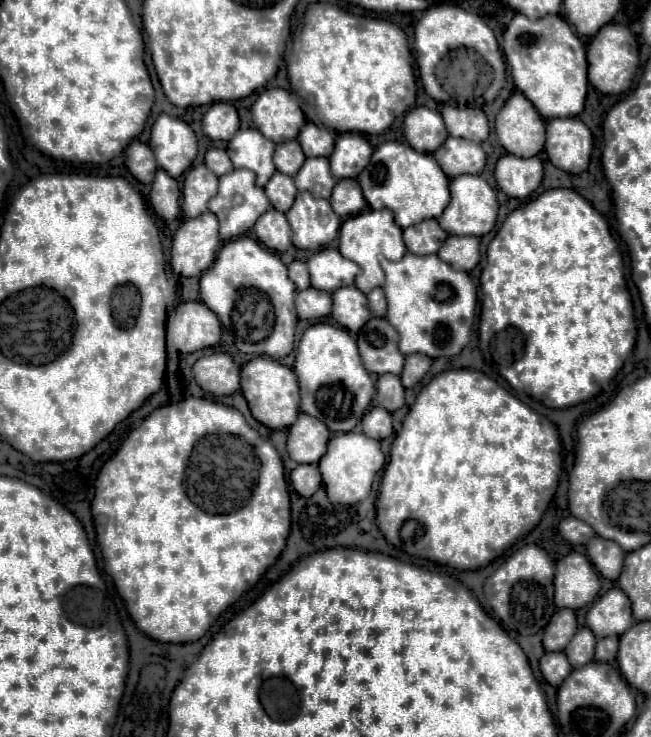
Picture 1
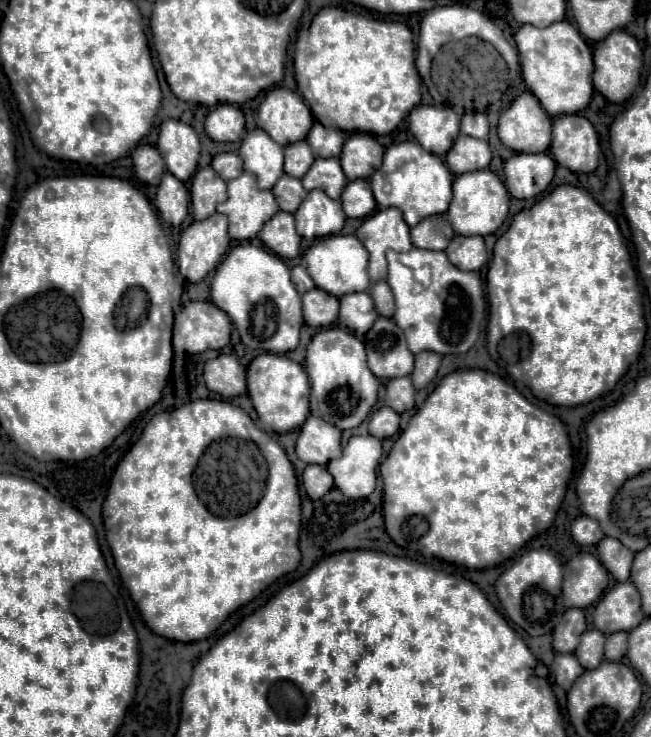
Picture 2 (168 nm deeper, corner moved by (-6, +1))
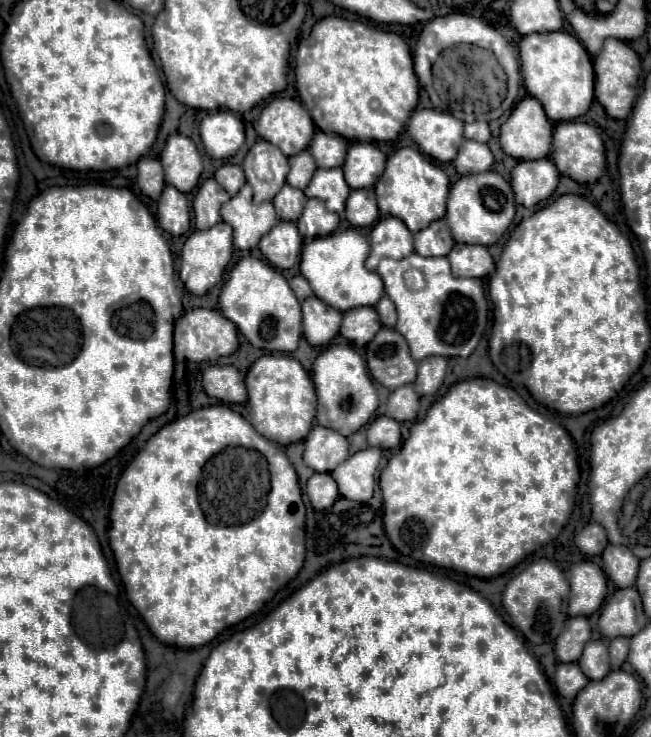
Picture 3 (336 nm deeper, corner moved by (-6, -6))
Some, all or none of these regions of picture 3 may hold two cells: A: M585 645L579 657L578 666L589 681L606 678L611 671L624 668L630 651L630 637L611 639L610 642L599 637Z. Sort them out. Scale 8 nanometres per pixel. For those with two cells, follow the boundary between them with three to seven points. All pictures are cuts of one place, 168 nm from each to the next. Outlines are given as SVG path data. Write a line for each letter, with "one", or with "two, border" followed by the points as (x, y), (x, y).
A: two, border (608, 642), (609, 663), (612, 670)

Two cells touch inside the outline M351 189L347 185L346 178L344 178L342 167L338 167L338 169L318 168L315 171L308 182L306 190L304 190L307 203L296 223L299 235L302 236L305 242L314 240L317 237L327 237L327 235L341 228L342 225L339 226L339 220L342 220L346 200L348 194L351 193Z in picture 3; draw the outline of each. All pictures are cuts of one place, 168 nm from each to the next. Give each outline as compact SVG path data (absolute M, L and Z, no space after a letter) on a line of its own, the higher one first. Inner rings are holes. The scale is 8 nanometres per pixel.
M342 167L338 169L318 168L308 182L304 194L308 198L319 198L329 211L343 216L348 194L351 193Z
M308 198L296 226L299 235L308 242L317 237L327 237L339 230L342 226L339 226L339 220L342 220L342 216L337 215L335 211L329 211L322 200Z

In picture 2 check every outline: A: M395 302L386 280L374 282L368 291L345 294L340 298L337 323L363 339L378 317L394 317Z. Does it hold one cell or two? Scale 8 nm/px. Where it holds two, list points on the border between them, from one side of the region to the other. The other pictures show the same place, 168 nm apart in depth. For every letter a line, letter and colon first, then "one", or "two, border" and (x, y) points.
A: two, border (368, 291), (368, 294), (373, 299), (374, 309), (380, 316)

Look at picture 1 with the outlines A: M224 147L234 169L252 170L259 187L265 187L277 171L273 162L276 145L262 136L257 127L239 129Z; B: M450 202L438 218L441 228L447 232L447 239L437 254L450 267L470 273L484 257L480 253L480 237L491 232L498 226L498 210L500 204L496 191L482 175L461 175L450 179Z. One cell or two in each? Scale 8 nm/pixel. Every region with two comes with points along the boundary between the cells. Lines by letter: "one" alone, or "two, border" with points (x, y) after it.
A: one
B: two, border (448, 235), (474, 235), (479, 237)

